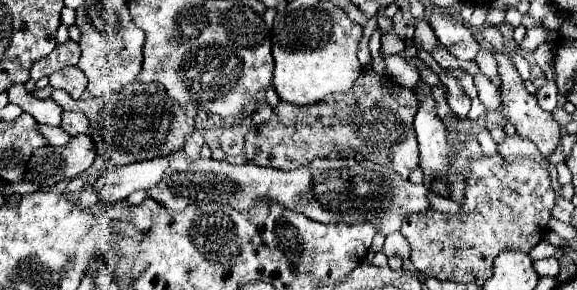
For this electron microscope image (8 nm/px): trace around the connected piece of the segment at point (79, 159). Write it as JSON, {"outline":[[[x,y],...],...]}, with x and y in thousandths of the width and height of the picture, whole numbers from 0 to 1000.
{"outline":[[[130,466],[109,507],[68,507],[57,521],[40,624],[68,638],[68,652],[92,645],[102,617],[127,617],[161,569],[165,507],[154,466]]]}

